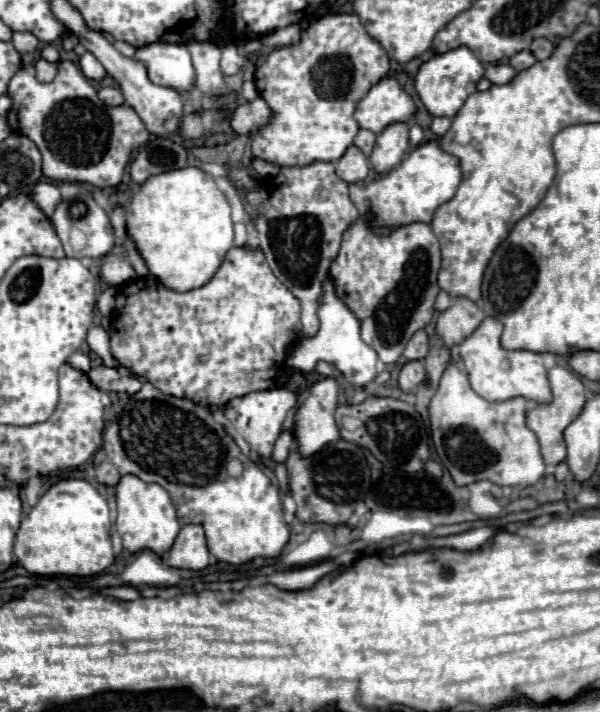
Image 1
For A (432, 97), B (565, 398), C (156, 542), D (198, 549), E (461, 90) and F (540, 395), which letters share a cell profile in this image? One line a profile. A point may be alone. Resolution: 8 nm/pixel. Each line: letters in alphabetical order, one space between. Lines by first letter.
A E
B
C
D
F

